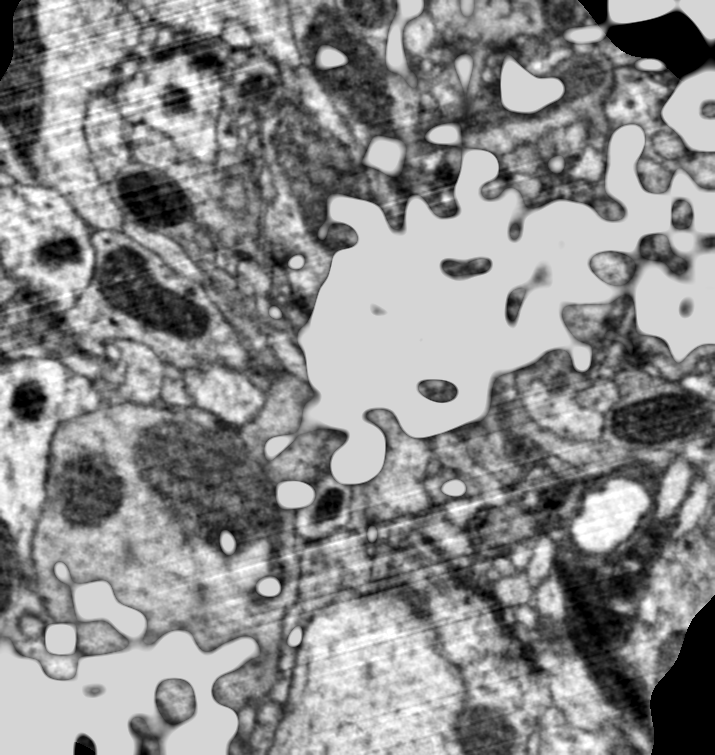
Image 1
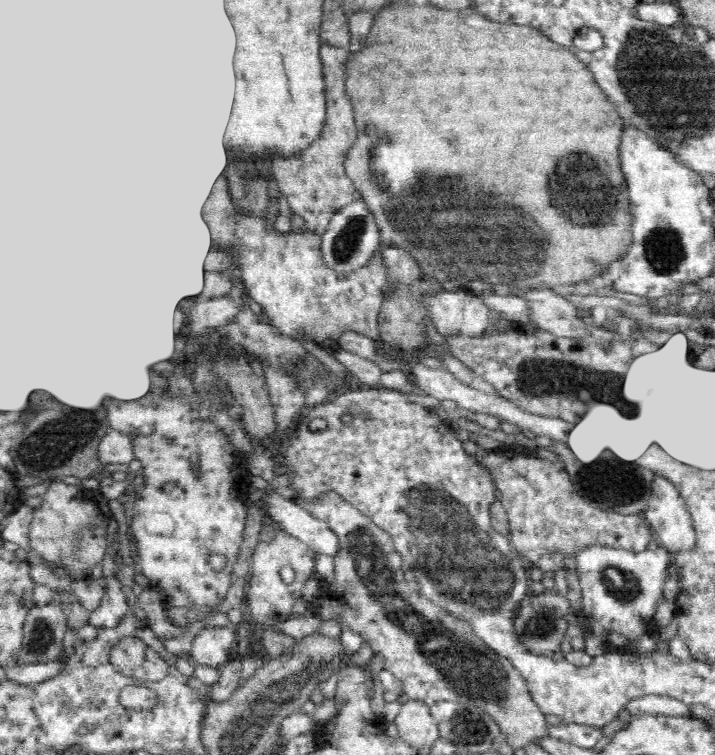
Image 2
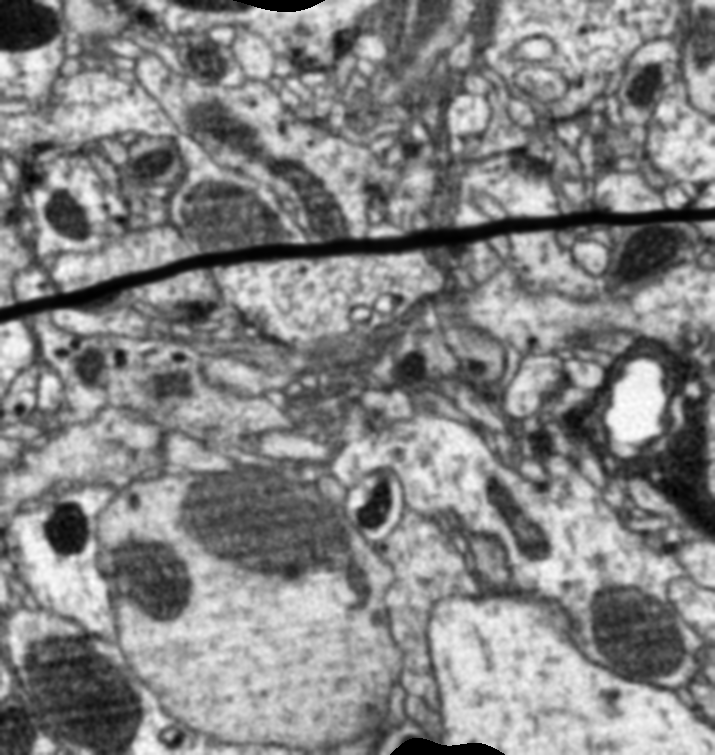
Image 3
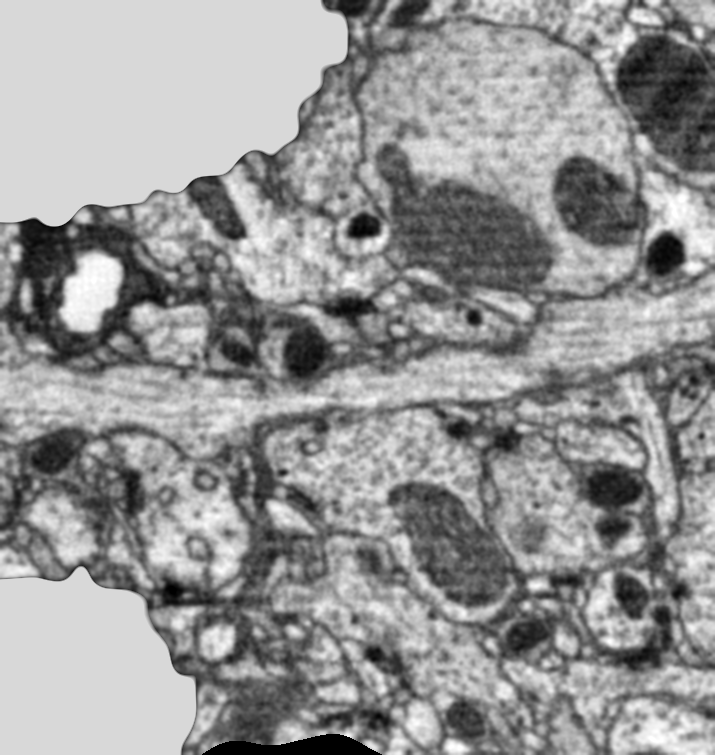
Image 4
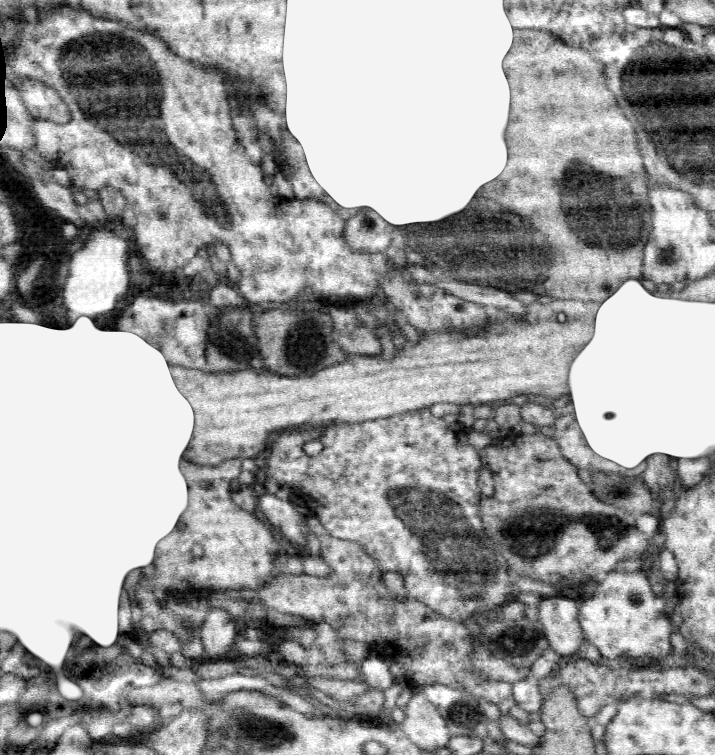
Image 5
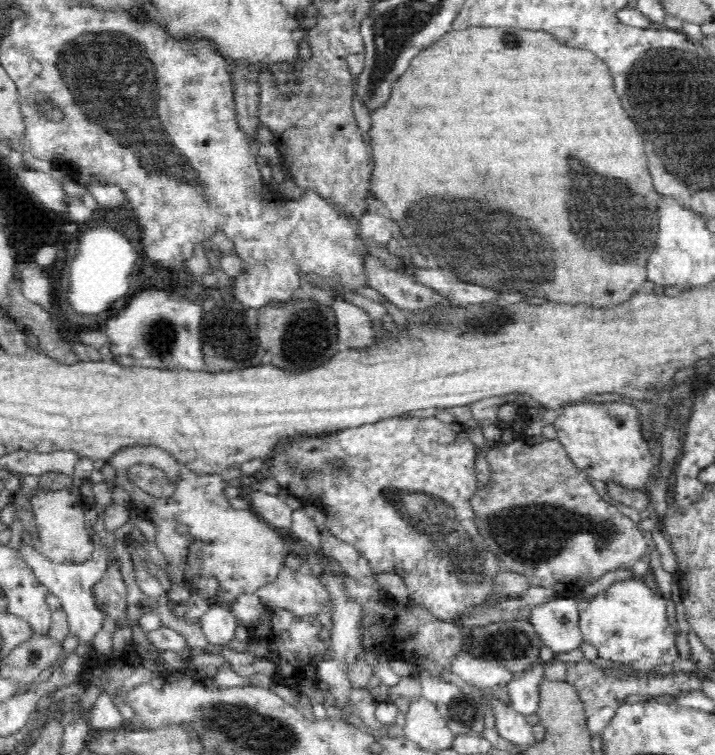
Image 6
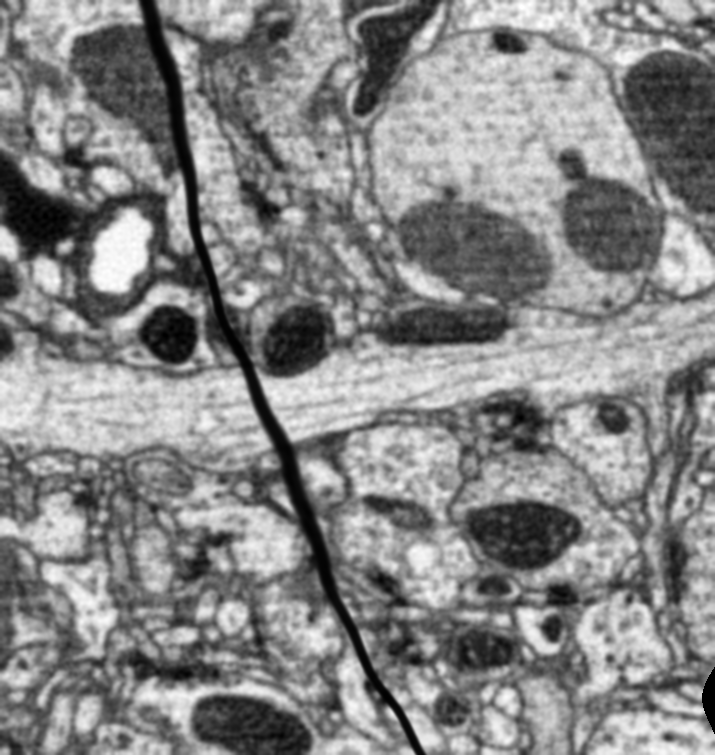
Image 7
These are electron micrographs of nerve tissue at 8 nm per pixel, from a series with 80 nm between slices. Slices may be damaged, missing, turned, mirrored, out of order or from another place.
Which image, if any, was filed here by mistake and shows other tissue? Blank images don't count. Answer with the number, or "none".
none

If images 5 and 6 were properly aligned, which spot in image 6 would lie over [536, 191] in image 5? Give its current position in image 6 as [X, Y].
[536, 191]

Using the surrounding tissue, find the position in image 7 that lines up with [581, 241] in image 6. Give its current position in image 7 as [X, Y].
[574, 244]

